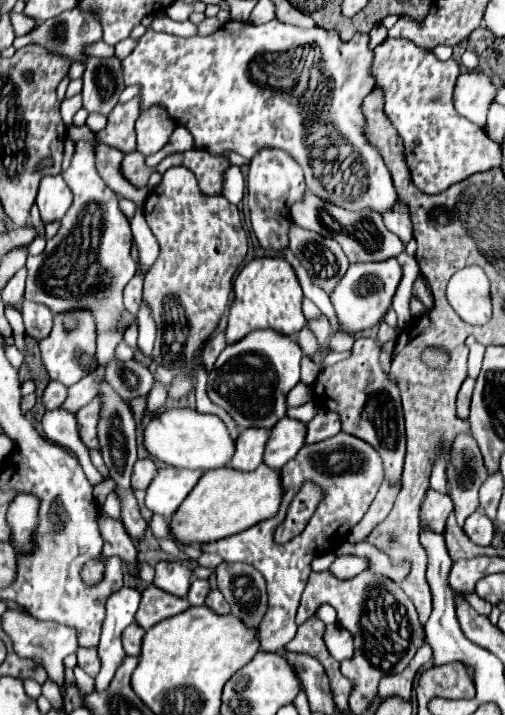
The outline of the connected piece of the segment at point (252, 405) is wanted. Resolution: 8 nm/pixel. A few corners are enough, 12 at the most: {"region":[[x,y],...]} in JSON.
{"region":[[250,332],[208,396],[238,428],[272,428],[300,380],[292,336]]}

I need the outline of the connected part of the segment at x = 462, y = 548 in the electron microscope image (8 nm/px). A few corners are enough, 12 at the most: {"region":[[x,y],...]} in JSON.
{"region":[[454,512],[444,528],[446,546],[454,562],[486,554],[468,540]]}

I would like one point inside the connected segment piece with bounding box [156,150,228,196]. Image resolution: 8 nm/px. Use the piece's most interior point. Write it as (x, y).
(208, 169)

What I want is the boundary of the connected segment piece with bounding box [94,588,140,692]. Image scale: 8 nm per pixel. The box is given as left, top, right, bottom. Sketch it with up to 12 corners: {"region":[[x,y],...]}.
{"region":[[136,588],[108,598],[94,690],[104,692],[126,652],[122,632],[140,604]]}

